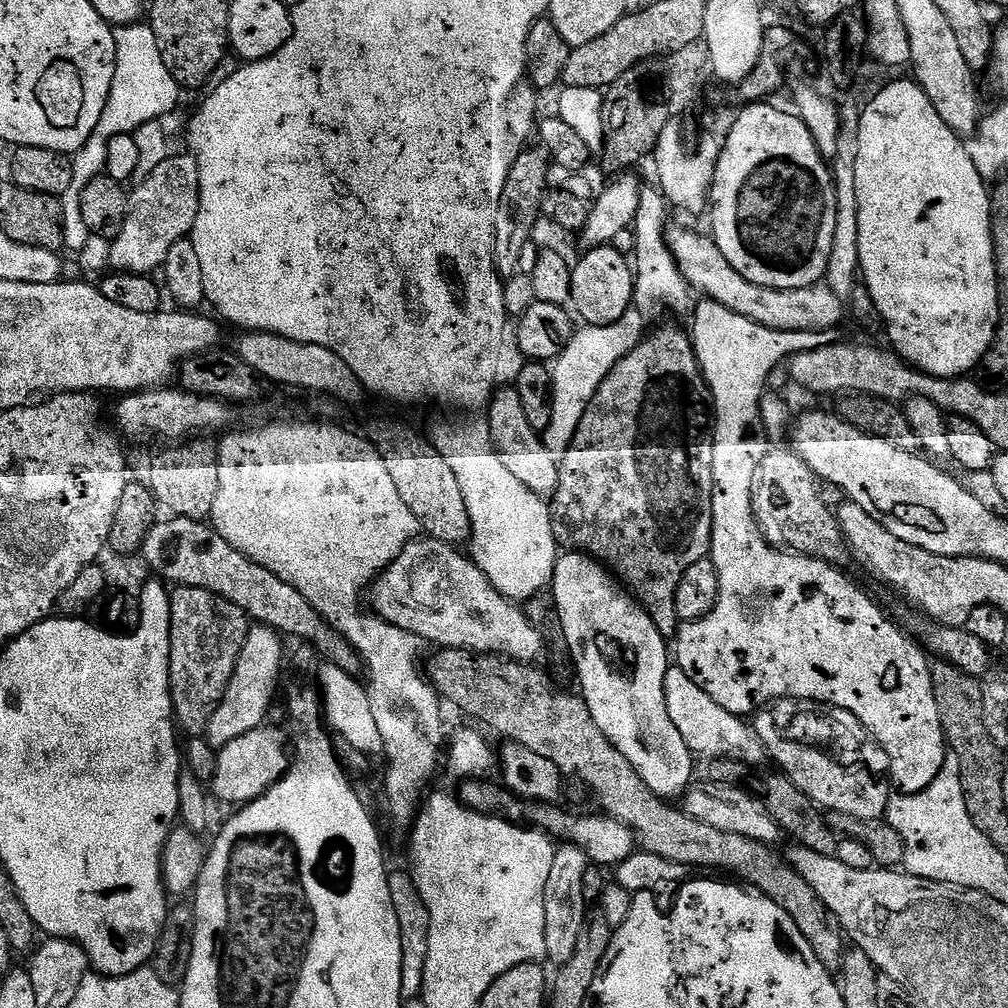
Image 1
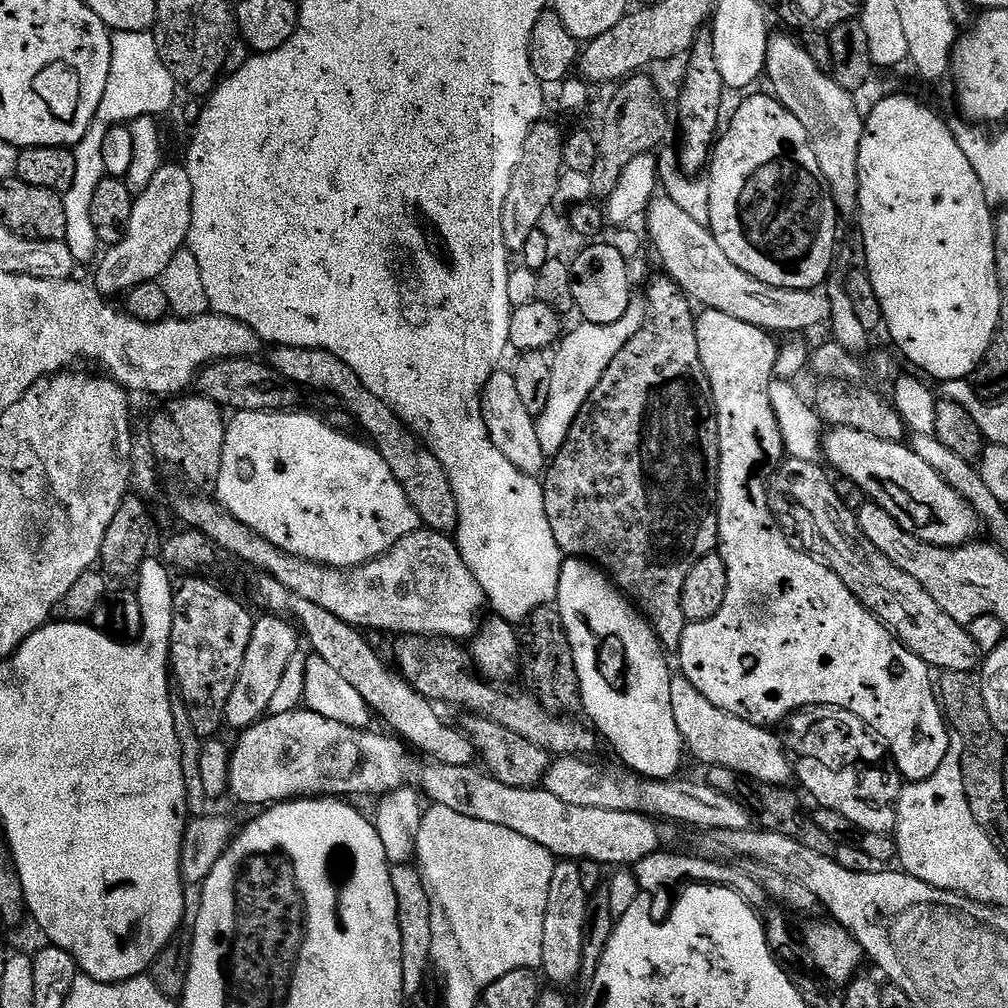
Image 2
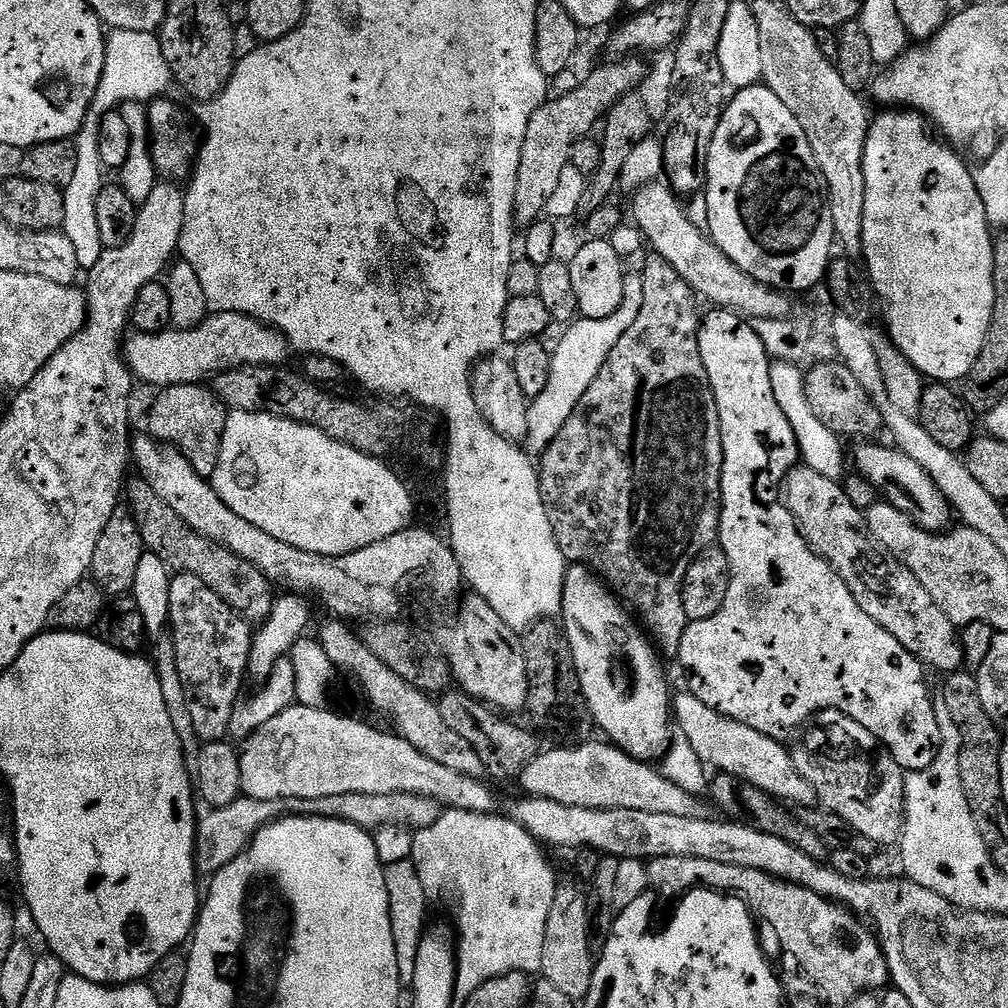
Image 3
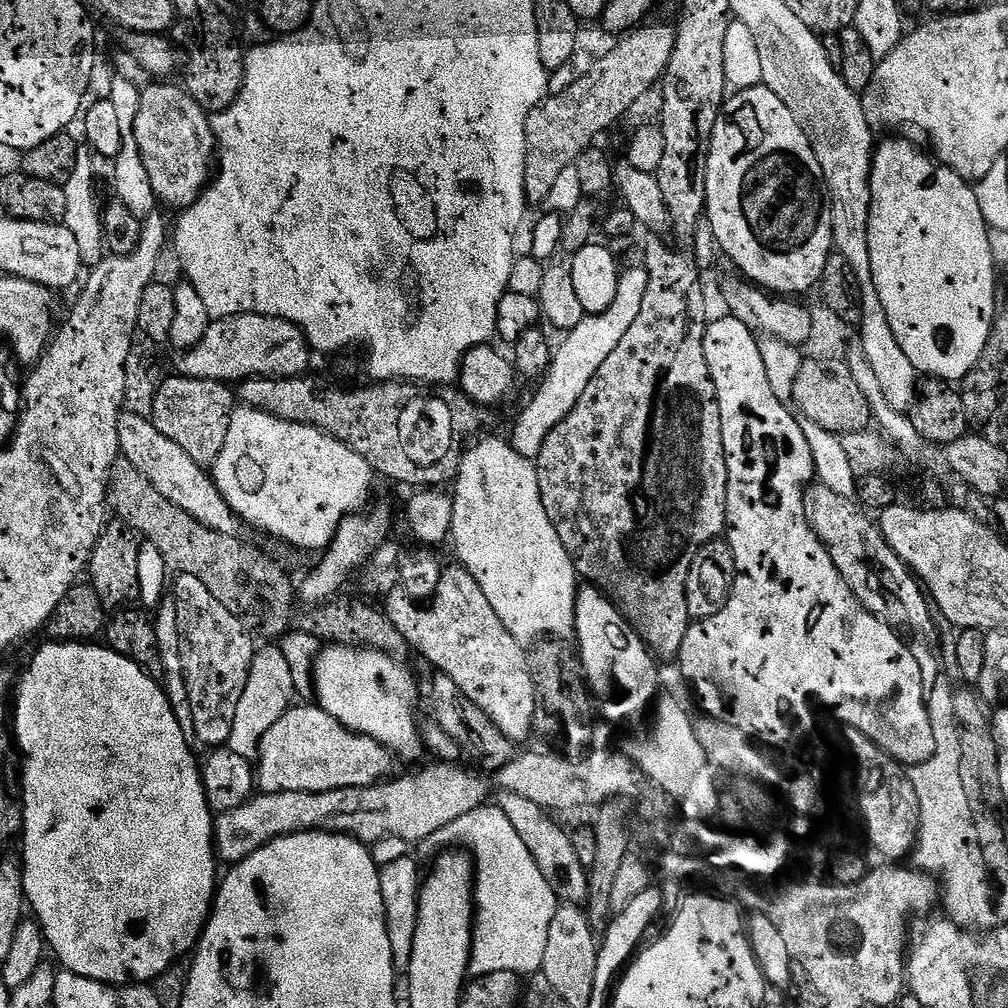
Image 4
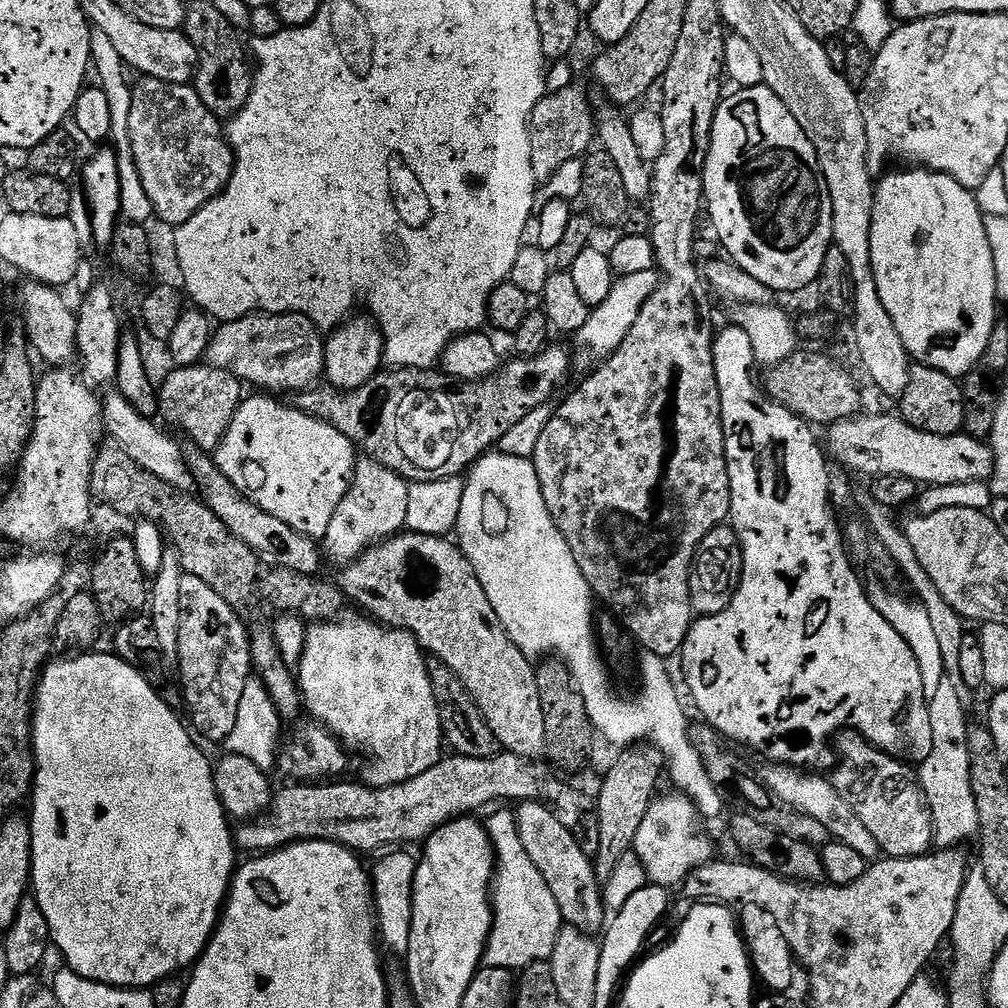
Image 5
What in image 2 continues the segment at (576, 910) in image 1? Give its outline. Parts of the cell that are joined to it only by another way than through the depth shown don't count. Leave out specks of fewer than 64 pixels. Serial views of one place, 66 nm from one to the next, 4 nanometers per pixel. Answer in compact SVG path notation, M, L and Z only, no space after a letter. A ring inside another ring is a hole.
M567 858L561 859L550 878L550 898L546 898L546 918L542 922L542 962L540 968L545 977L548 975L556 983L553 985L572 984L580 976L582 930L586 926L586 906L589 895L582 886L579 863Z

